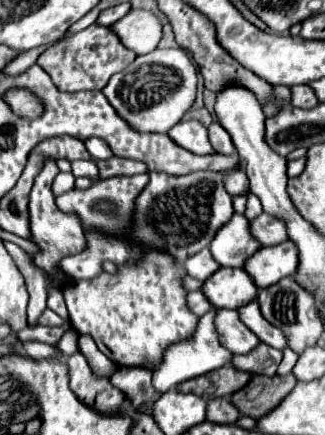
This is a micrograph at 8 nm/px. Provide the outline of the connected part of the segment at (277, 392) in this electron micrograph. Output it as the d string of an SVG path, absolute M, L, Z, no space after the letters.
M288 373L284 377L274 375L254 375L252 381L238 393L234 393L230 399L238 407L242 415L248 415L252 419L264 417L268 411L280 405L280 401L296 387L298 379Z

